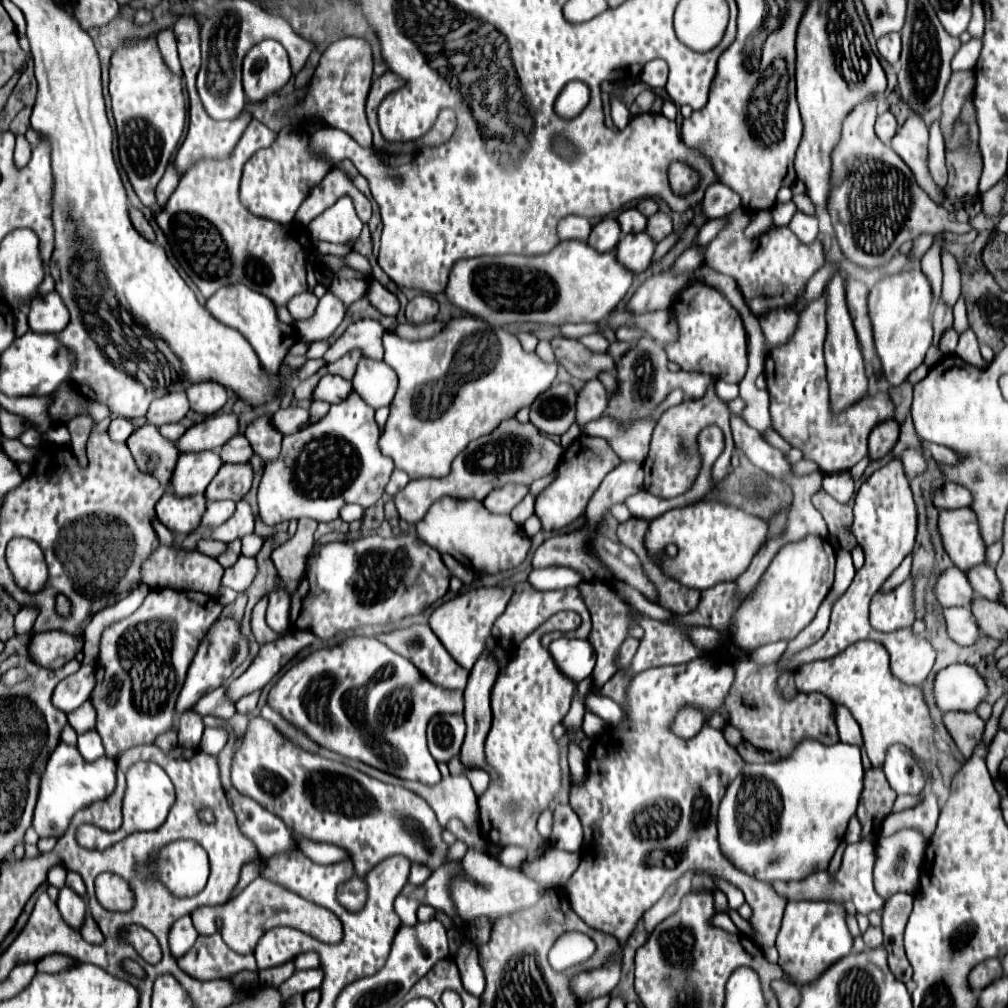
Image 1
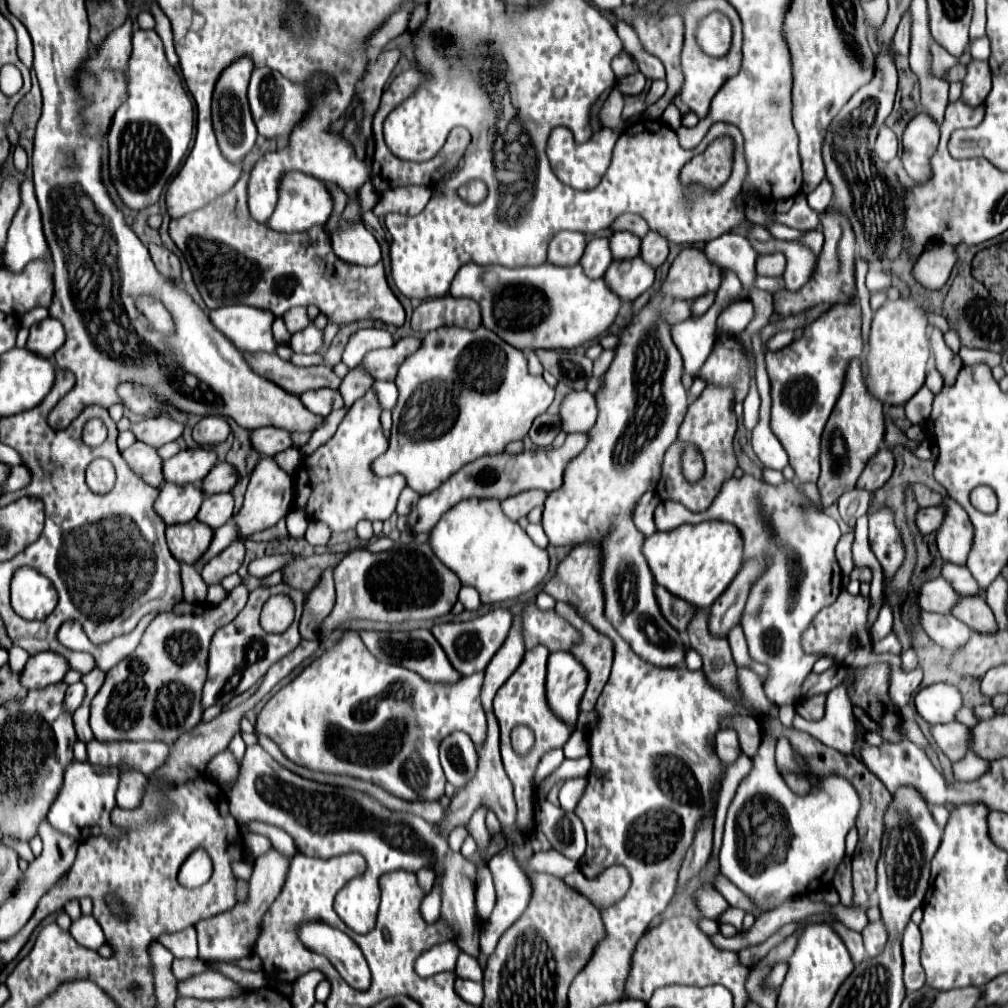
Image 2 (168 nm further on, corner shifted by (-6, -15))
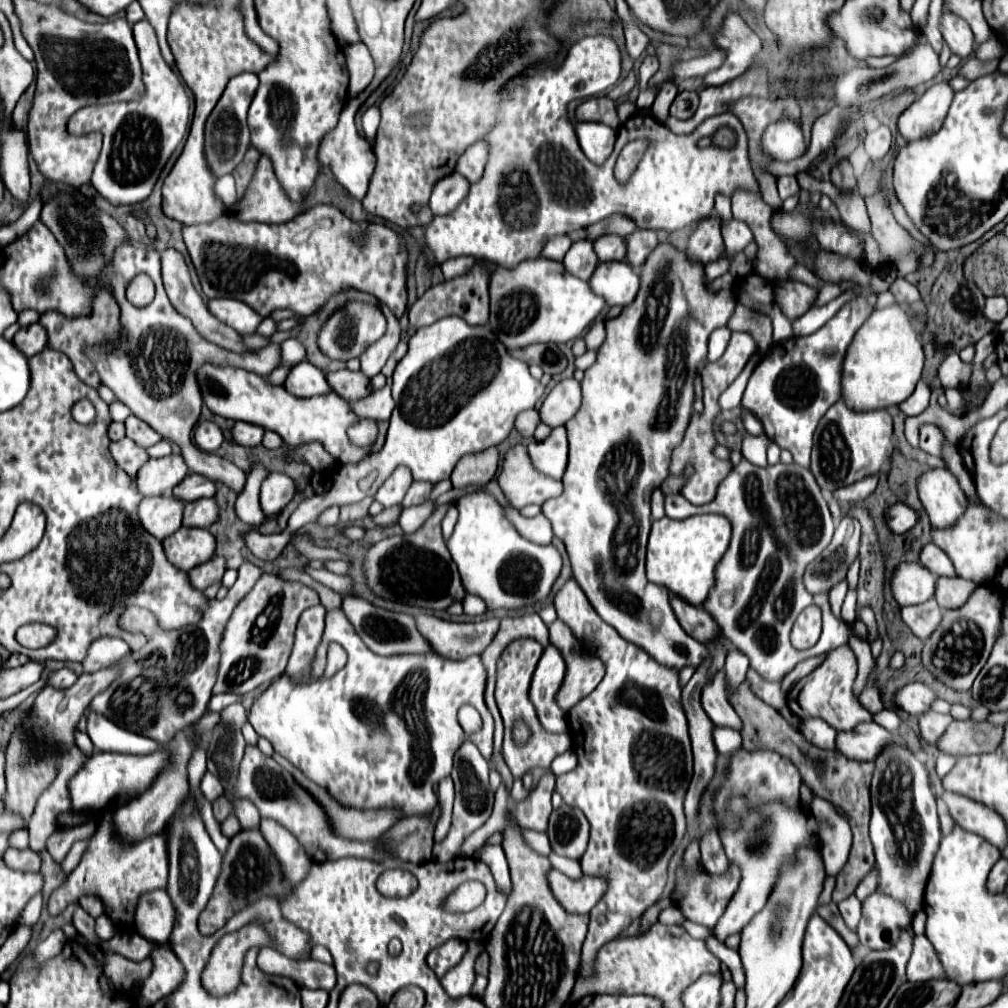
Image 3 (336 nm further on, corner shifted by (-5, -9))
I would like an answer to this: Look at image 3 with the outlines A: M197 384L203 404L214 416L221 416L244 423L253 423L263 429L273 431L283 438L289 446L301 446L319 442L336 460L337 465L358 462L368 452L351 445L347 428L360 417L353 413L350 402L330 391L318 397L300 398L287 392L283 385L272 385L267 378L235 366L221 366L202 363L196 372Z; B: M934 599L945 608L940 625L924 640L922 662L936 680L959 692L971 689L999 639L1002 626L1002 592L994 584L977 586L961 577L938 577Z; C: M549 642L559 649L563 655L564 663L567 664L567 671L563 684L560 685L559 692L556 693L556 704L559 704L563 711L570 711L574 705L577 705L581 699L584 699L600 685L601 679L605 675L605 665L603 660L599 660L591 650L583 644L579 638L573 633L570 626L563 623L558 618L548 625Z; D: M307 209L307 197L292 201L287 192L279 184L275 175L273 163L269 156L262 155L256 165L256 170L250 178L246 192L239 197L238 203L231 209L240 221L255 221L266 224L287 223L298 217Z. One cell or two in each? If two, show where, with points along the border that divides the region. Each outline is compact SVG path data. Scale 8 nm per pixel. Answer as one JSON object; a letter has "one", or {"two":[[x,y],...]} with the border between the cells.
{"A":"one","B":{"two":[[978,586],[960,607],[945,610]]},"C":"one","D":"one"}

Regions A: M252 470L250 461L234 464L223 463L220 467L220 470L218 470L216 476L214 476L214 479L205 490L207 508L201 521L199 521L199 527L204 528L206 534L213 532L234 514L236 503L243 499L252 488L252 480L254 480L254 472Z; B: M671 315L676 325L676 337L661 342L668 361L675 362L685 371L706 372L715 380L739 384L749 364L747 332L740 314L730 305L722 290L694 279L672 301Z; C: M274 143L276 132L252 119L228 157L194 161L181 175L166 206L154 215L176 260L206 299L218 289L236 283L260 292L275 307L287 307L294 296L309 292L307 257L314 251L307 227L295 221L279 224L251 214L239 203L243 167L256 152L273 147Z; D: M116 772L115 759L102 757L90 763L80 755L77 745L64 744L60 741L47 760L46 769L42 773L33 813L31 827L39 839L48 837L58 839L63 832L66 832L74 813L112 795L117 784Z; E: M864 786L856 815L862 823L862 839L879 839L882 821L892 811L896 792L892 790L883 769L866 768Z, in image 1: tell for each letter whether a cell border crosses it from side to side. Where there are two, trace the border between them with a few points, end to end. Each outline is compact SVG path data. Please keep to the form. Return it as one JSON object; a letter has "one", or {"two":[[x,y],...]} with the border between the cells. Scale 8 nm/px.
{"A":{"two":[[207,501],[231,499],[235,503]]},"B":"one","C":"one","D":"one","E":"one"}

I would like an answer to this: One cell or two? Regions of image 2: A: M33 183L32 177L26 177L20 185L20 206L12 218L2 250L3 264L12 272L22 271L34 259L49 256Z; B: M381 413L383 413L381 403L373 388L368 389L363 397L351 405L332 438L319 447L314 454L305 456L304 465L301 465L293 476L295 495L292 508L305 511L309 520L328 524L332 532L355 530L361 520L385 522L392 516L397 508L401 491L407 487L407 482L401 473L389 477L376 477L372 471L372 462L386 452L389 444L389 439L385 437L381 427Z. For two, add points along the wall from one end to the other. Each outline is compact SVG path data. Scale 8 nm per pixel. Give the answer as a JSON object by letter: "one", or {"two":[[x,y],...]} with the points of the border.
{"A":"one","B":"one"}

